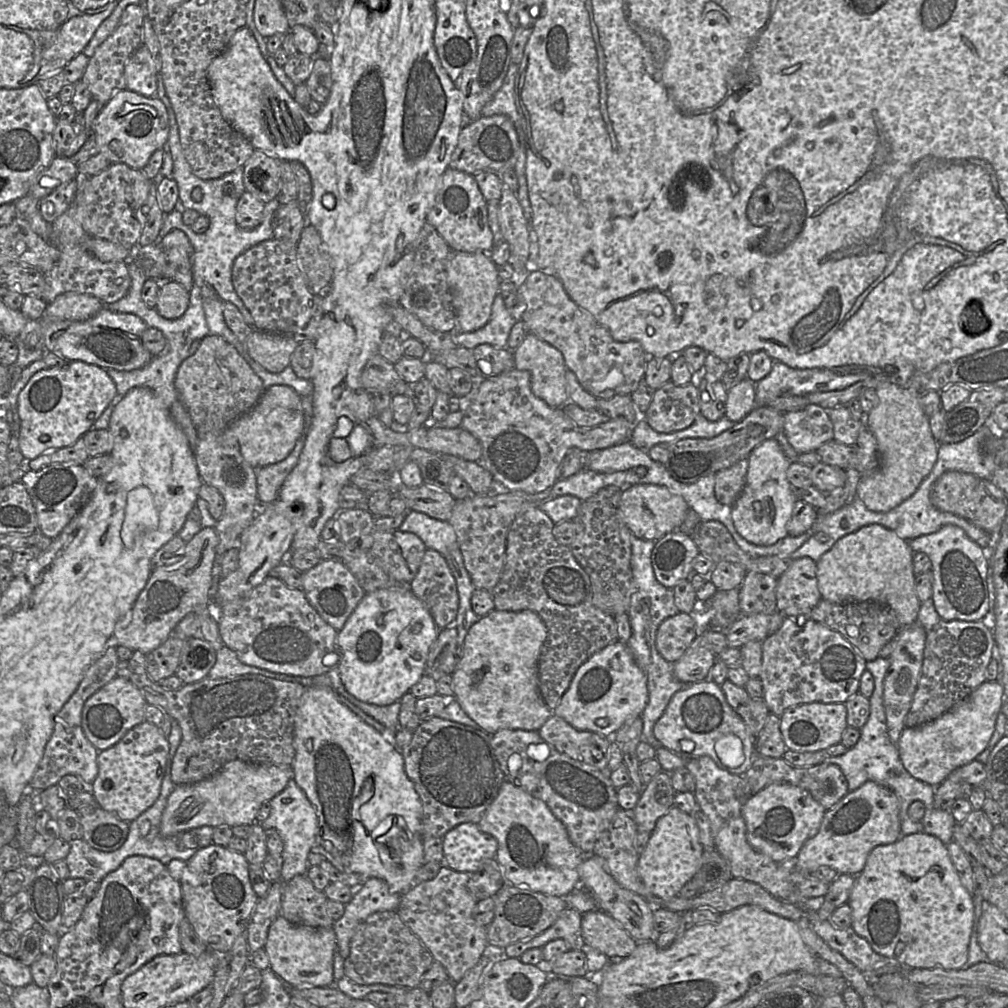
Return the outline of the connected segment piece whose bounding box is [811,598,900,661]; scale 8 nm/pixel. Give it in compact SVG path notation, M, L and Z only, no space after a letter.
M822 598L813 608L811 619L839 632L860 652L866 661L879 657L881 649L900 630L894 611L890 607L874 601L837 604Z

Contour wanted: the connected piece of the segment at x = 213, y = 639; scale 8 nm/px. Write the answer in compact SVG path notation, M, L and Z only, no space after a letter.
M203 527L186 543L183 558L177 564L151 572L149 579L138 595L132 608L132 620L125 628L114 629L113 645L125 646L145 655L159 647L173 633L175 626L188 614L199 615L200 637L218 651L224 646L210 600L213 567L217 563L216 547L219 538L215 527Z

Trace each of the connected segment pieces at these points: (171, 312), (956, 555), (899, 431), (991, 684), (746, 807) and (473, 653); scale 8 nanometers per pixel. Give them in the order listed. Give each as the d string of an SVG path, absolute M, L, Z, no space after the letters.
M162 281L160 283L156 311L169 320L181 317L189 306L189 292L175 281Z
M948 524L939 531L908 541L913 552L927 554L932 562L933 595L935 609L941 619L979 621L989 611L987 577L988 552L971 540L957 525Z
M884 383L877 387L876 395L876 404L865 415L864 422L876 439L880 466L861 478L857 497L871 511L888 512L912 496L931 472L939 443L931 433L929 417L920 406L918 393L894 383Z
M985 681L935 720L915 727L905 727L897 748L906 770L916 779L938 786L954 769L976 760L994 733L1002 708L1003 693L1000 681Z
M771 784L750 796L742 807L746 839L776 862L792 861L803 844L818 833L825 812L807 790L791 784Z
M493 609L469 629L462 645L463 657L452 673L453 696L484 732L494 734L501 729L538 731L553 714L539 691L538 660L546 637L545 623L531 610L512 612Z

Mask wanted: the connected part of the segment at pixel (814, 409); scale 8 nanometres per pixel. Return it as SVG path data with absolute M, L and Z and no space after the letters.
M808 404L796 411L783 413L782 432L788 443L798 453L816 451L833 439L833 424L827 410L816 404Z

